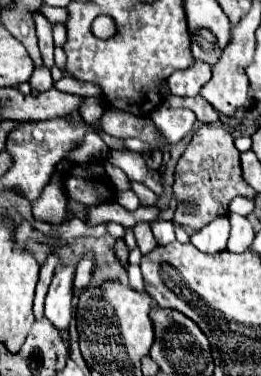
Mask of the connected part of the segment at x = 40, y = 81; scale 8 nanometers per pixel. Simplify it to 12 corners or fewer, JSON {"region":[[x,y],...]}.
{"region":[[36,67],[30,77],[32,88],[43,92],[53,87],[50,69]]}

